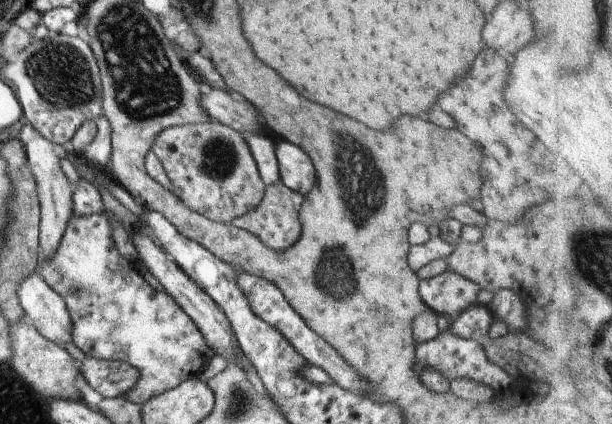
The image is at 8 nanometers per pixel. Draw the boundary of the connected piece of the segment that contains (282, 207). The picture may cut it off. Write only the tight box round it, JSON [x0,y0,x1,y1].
[232,182,305,250]

